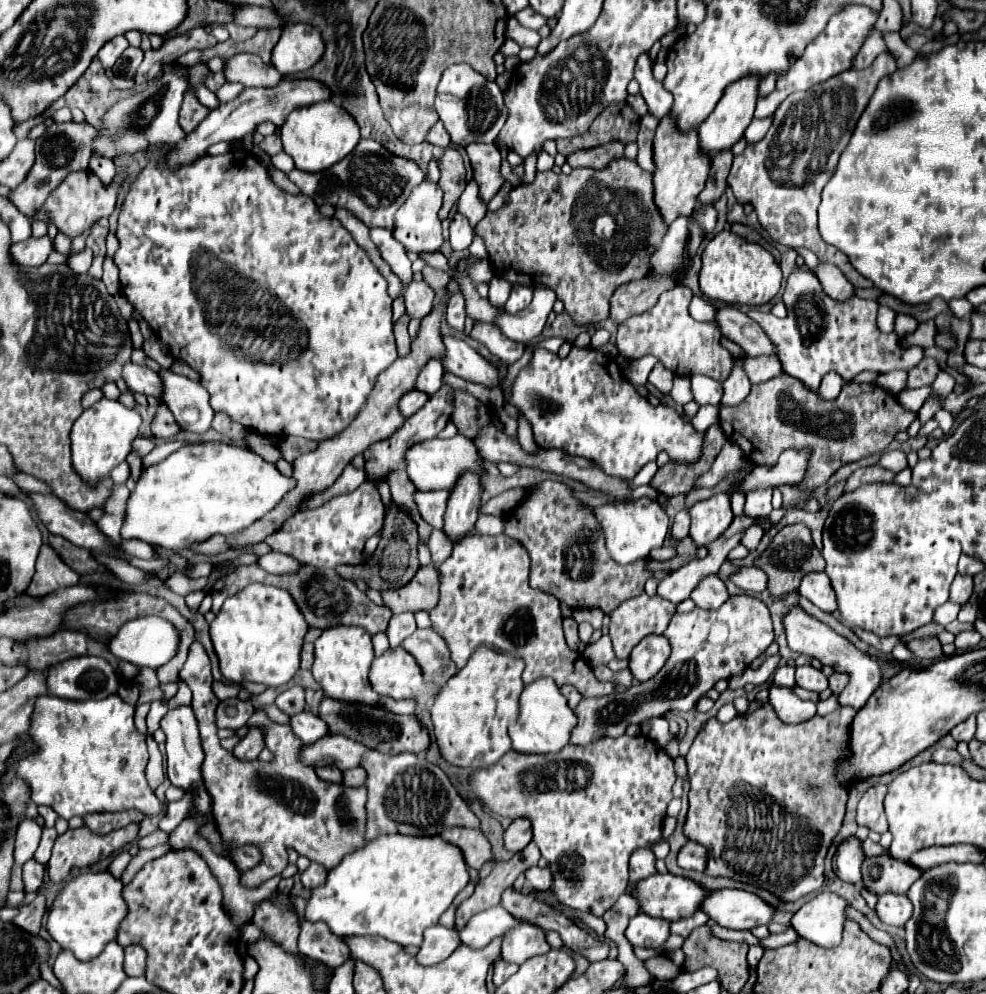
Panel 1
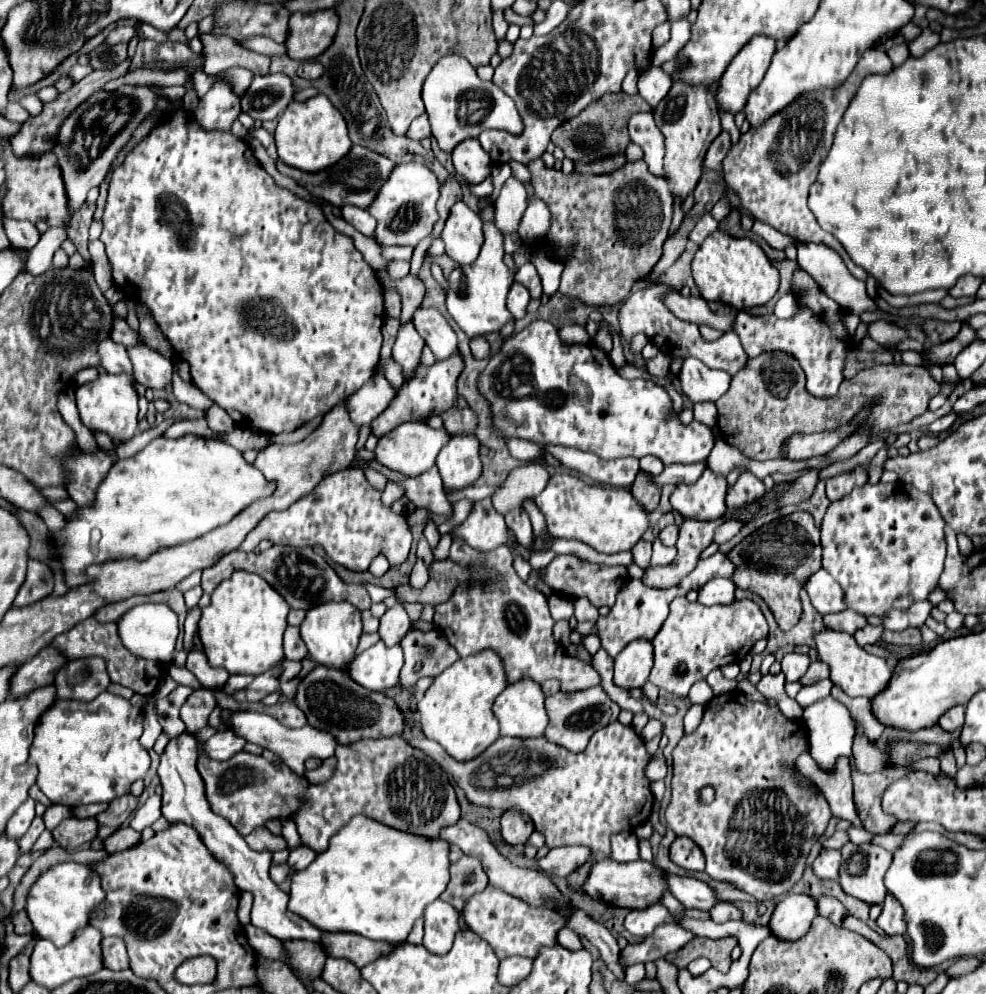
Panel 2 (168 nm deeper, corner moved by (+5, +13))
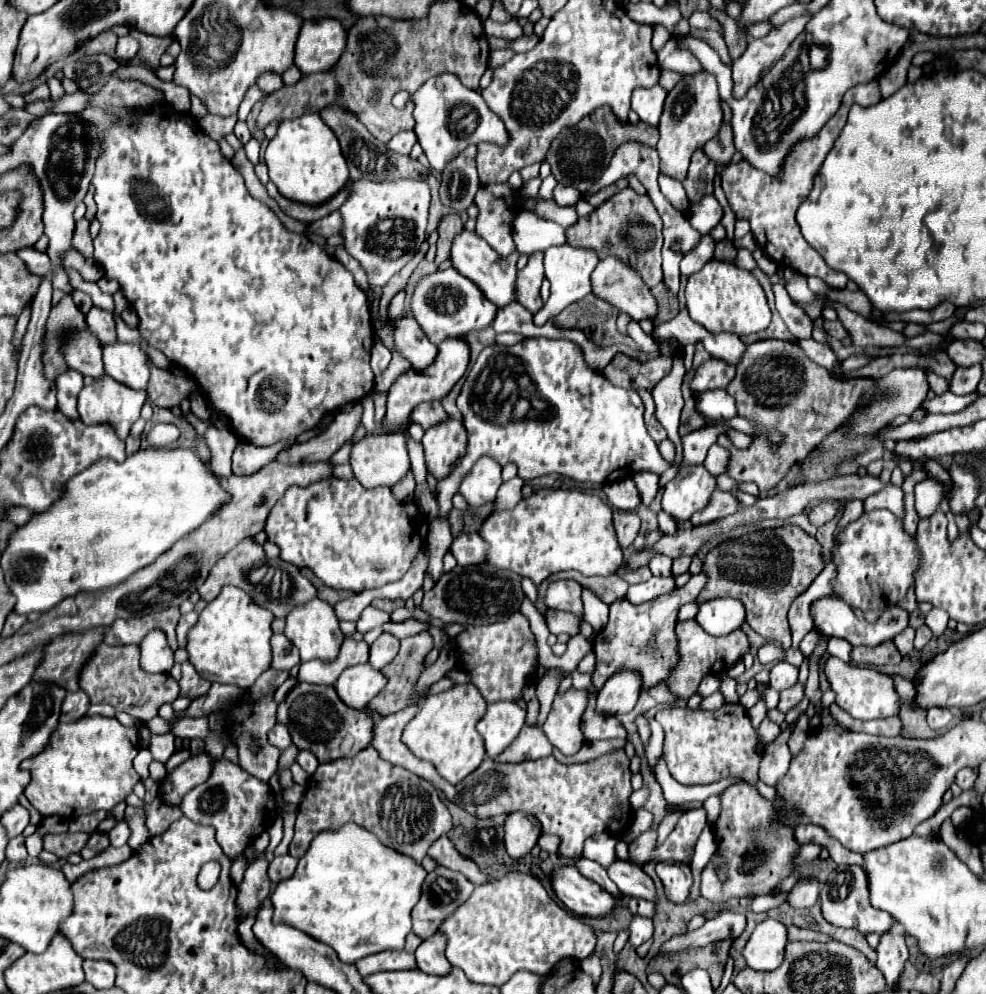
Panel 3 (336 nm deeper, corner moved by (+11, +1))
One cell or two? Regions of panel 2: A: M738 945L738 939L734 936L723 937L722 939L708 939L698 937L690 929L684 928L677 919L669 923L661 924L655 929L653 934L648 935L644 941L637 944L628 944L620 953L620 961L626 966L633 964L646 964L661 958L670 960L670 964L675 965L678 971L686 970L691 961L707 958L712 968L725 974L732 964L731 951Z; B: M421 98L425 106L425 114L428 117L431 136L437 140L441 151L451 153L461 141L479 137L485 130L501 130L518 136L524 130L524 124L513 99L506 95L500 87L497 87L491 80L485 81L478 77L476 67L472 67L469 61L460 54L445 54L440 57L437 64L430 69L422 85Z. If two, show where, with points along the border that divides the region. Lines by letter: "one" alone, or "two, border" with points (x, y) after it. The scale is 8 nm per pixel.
A: two, border (695, 935), (682, 947), (663, 957)
B: one

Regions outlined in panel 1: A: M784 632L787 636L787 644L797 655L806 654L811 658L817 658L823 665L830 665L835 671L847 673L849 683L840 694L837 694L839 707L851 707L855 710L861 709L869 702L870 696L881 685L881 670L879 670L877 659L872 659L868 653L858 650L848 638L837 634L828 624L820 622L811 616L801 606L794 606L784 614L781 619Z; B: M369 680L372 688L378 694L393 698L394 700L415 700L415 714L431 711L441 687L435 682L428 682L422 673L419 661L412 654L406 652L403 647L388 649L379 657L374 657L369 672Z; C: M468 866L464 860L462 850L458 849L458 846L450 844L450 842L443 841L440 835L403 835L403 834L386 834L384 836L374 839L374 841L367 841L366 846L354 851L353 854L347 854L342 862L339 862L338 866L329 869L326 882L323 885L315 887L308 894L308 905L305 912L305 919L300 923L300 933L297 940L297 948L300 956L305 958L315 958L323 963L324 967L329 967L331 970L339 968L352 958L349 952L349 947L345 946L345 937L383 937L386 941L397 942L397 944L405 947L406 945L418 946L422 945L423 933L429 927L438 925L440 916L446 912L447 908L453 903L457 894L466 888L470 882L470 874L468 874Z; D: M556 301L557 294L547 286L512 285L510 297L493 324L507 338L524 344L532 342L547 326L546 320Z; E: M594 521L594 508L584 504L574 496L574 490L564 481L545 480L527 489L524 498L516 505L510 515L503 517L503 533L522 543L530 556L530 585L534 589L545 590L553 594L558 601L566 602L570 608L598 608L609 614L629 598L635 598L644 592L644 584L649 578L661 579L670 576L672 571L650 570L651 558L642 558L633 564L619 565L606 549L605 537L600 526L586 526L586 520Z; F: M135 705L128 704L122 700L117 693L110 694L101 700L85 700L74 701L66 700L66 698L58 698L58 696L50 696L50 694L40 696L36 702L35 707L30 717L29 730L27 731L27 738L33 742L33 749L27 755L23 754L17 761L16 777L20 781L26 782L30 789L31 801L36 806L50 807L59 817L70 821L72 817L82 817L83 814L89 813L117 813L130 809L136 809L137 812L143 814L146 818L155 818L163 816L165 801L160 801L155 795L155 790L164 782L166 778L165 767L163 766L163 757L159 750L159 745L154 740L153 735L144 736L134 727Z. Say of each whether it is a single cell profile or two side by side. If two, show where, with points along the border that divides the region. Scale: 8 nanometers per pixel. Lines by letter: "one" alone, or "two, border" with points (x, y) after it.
A: one
B: one
C: two, border (305, 920), (323, 921), (338, 936), (343, 938)
D: two, border (533, 287), (531, 300), (523, 309), (515, 313), (502, 311)
E: one
F: two, border (145, 736), (148, 760), (144, 773), (147, 784), (154, 792)

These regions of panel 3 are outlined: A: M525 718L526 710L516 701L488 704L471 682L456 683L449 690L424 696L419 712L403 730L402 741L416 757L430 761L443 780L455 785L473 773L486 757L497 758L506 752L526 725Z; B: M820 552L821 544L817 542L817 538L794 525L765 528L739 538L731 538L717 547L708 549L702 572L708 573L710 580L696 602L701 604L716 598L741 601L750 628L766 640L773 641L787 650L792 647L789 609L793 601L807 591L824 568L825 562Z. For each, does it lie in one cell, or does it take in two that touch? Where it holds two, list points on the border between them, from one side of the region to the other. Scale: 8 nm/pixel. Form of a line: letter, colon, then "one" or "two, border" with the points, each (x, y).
A: two, border (488, 704), (484, 715), (475, 726), (483, 740), (486, 756)
B: one

